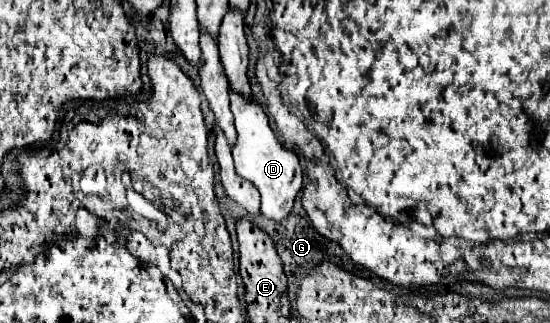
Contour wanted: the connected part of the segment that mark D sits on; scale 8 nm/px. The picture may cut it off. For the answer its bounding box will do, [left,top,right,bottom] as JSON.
[229,87,303,221]

